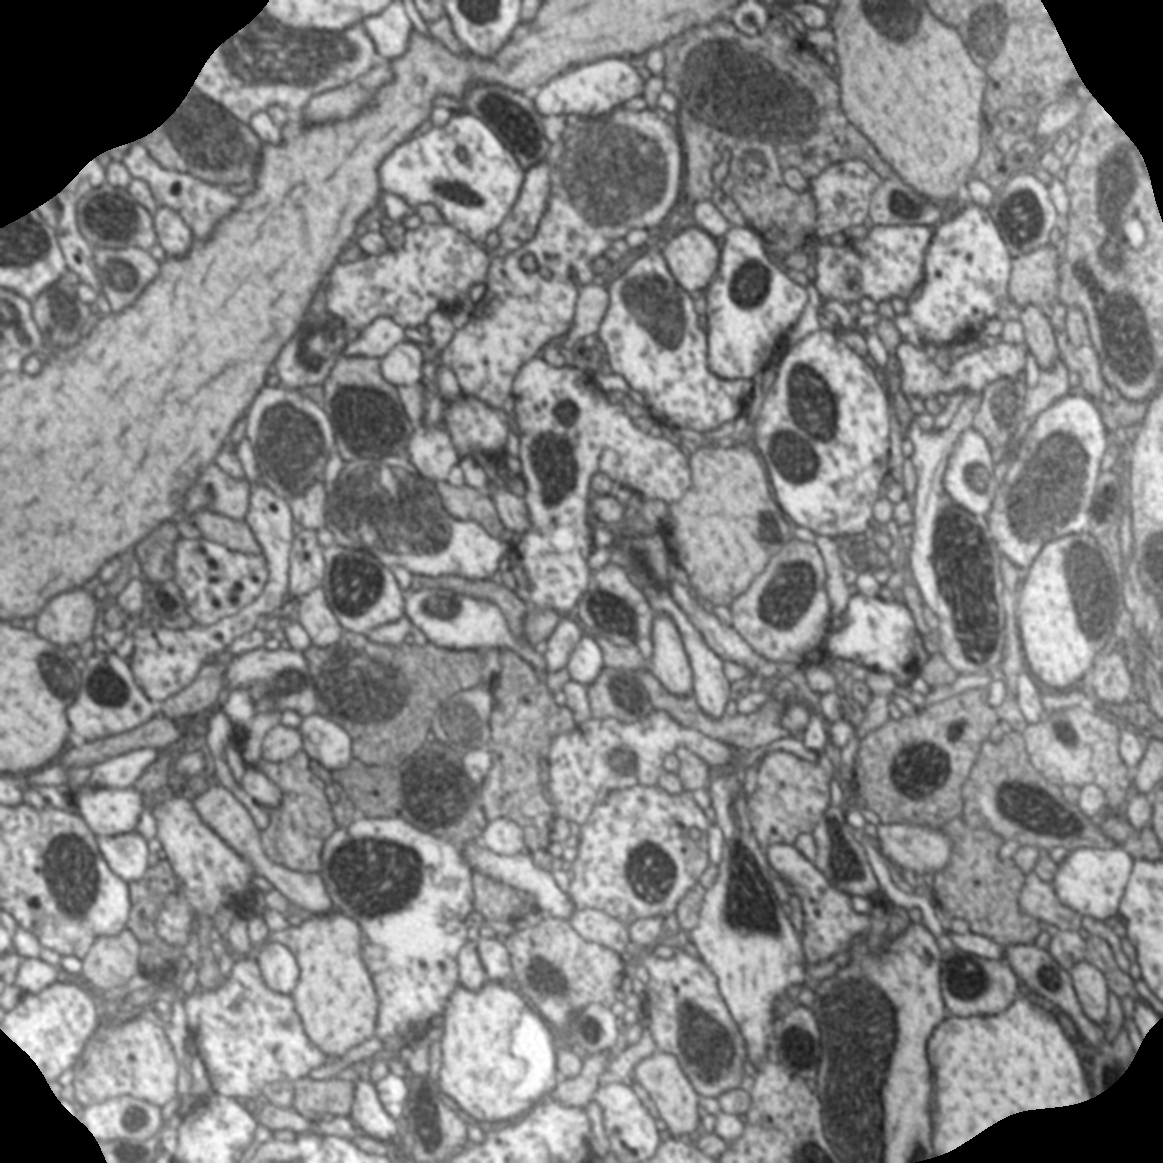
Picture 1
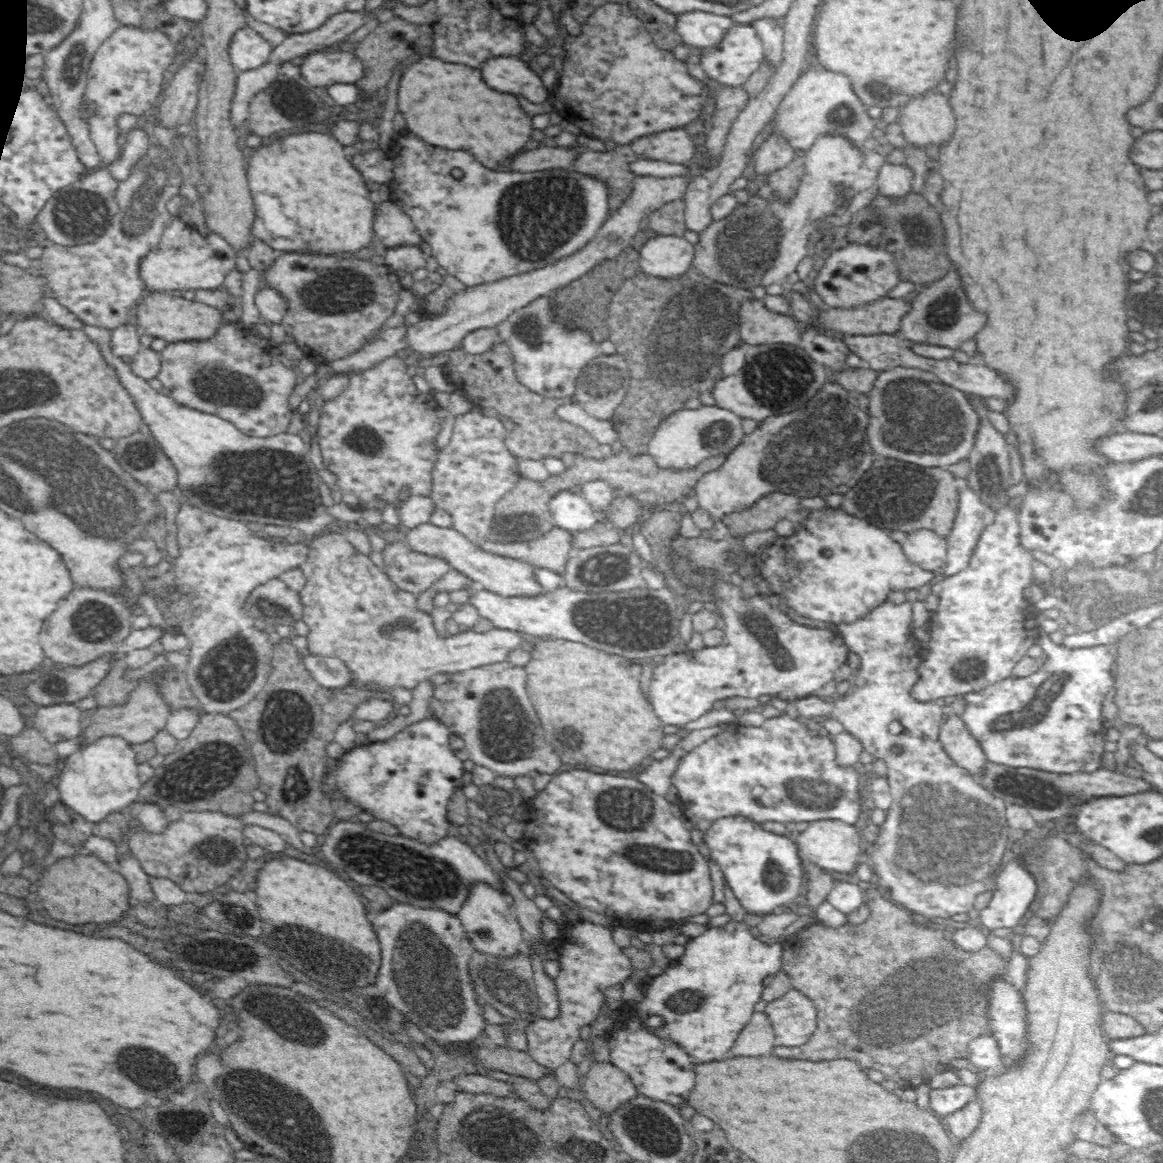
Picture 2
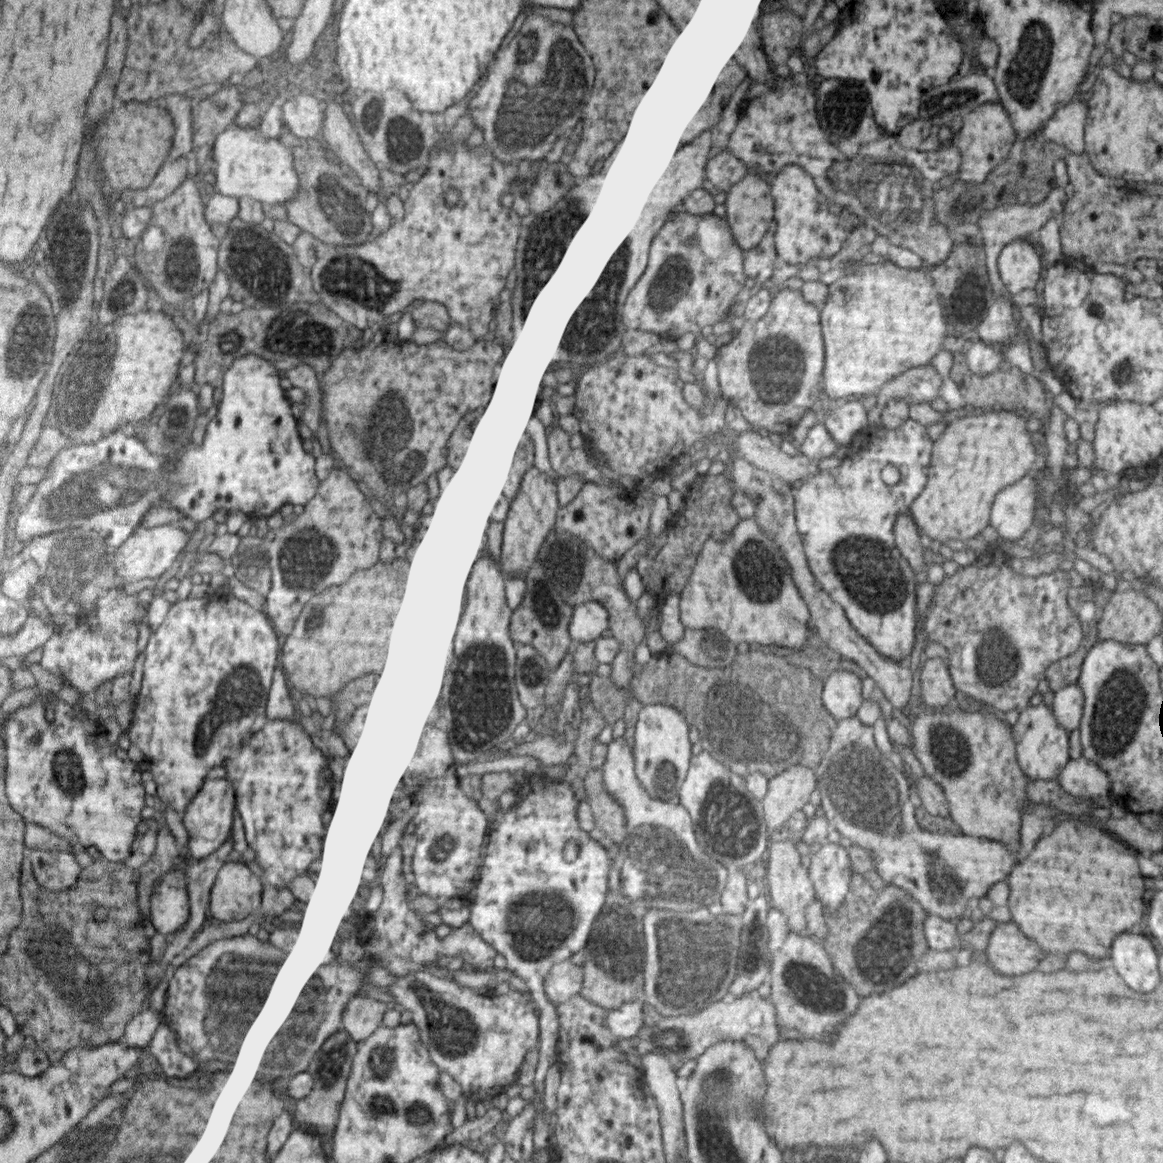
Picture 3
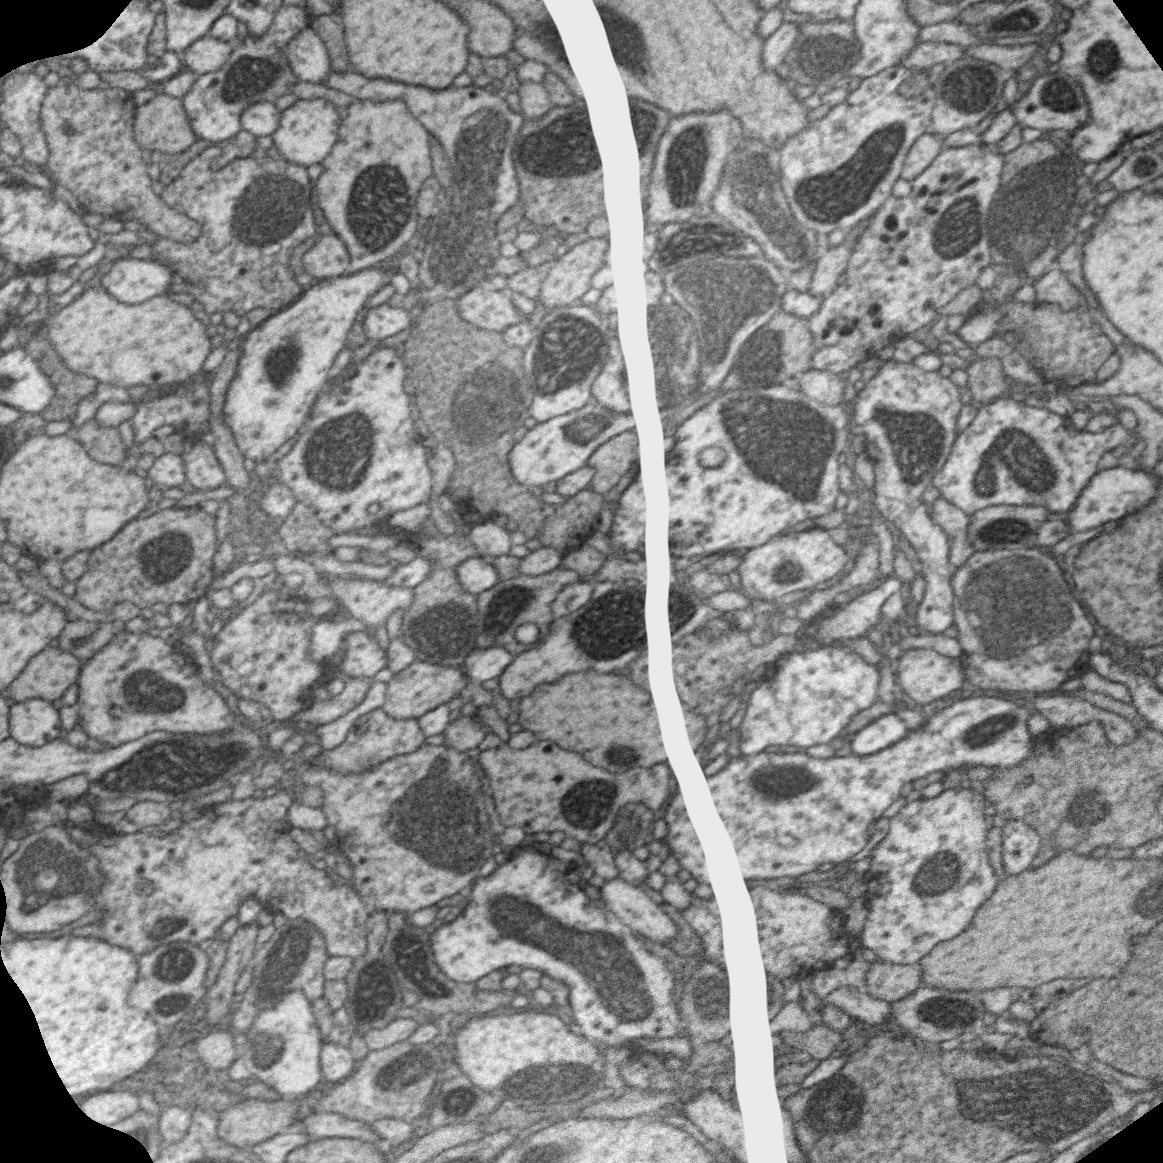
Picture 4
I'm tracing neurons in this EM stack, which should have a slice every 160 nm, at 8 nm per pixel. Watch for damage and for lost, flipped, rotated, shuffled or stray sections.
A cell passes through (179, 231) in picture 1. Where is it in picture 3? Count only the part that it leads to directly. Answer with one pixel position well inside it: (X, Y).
(661, 1077)

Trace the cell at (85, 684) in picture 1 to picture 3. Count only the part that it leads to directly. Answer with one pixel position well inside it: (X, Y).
(971, 754)

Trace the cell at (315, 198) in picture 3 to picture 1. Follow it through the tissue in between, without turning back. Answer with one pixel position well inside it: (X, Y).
(1038, 898)

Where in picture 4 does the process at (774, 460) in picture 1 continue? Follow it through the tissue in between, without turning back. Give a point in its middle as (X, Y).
(747, 830)

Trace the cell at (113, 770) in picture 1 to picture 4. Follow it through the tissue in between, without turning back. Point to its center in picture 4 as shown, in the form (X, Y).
(307, 56)

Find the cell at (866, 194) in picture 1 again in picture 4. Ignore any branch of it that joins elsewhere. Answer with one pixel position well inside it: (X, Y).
(1022, 843)

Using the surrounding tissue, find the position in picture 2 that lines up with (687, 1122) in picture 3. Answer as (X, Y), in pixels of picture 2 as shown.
(1080, 434)

